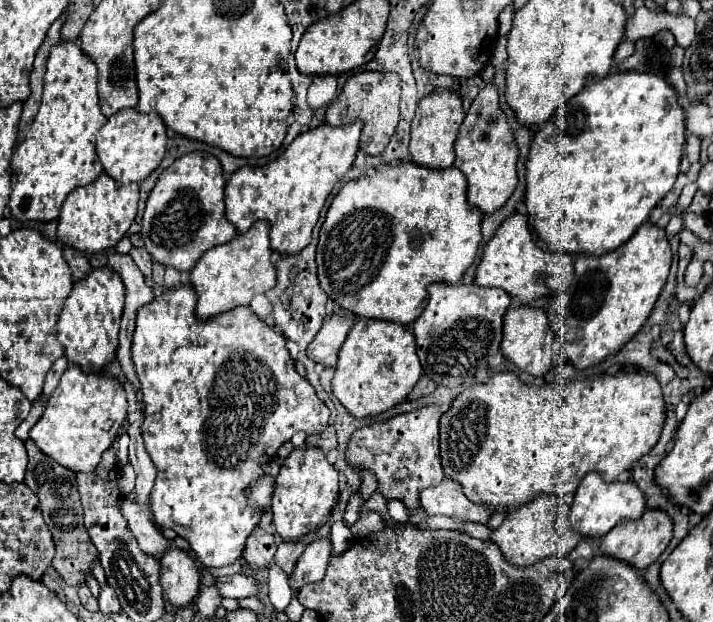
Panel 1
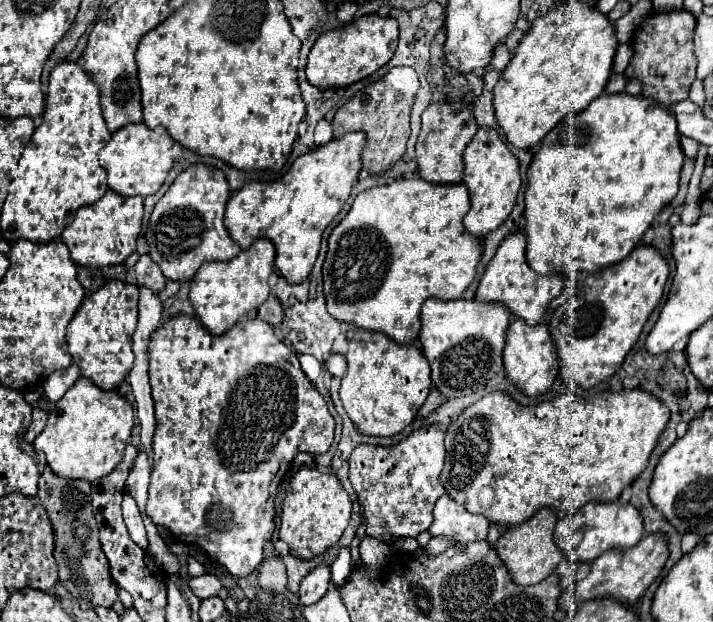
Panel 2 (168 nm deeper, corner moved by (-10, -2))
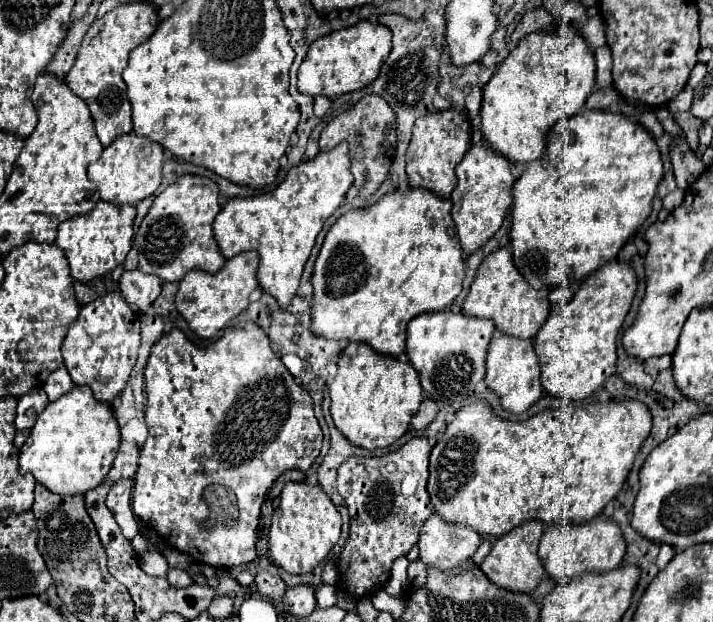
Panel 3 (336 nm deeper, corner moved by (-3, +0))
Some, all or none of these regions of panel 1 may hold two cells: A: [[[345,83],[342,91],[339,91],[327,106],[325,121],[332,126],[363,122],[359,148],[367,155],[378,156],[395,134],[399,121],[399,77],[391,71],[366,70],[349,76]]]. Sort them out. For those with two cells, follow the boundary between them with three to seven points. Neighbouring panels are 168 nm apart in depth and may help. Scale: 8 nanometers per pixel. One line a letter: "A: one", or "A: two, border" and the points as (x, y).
A: one

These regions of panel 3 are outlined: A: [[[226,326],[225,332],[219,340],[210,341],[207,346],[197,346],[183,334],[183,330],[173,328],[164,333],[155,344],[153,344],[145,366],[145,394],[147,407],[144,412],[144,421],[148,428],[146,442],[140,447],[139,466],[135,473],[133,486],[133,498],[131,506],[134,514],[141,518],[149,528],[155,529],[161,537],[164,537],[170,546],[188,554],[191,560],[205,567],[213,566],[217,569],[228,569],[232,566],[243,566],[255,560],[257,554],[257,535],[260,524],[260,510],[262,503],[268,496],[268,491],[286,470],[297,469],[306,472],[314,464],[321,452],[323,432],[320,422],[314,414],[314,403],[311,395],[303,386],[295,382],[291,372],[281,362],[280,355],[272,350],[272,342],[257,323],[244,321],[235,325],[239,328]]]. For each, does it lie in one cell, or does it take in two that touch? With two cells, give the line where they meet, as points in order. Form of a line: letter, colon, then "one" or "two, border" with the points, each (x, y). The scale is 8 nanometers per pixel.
A: one

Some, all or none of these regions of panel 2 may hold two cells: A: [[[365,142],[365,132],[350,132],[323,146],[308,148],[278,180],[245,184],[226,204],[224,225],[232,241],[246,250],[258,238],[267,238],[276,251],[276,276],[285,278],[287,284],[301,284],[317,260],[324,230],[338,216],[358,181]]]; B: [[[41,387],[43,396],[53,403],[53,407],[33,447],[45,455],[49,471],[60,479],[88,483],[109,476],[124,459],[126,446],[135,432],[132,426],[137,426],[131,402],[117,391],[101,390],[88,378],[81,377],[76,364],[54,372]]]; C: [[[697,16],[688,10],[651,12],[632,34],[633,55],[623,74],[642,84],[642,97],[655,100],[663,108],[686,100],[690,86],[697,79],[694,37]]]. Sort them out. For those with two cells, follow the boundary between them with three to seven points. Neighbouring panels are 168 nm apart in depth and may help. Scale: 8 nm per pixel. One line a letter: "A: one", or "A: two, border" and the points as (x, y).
A: one
B: two, border (80, 376), (67, 390), (53, 403)
C: one

